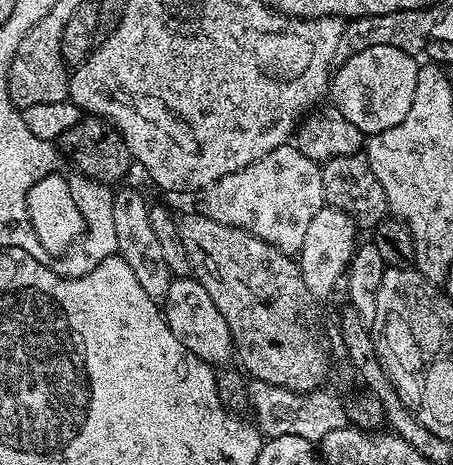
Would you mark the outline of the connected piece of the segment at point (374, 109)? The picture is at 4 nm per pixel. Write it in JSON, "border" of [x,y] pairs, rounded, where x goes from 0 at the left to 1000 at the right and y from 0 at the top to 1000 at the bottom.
{"border":[[[826,99],[790,112],[781,120],[762,127],[735,157],[726,174],[724,206],[731,226],[737,226],[753,241],[781,275],[790,275],[808,292],[848,284],[857,275],[870,275],[896,254],[914,215],[914,196],[921,187],[921,155],[925,135],[921,127],[879,103],[865,99]]]}

